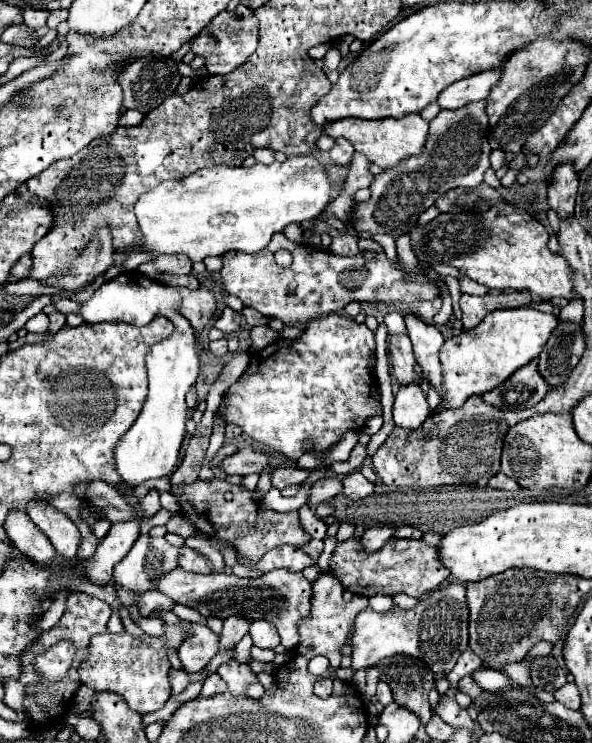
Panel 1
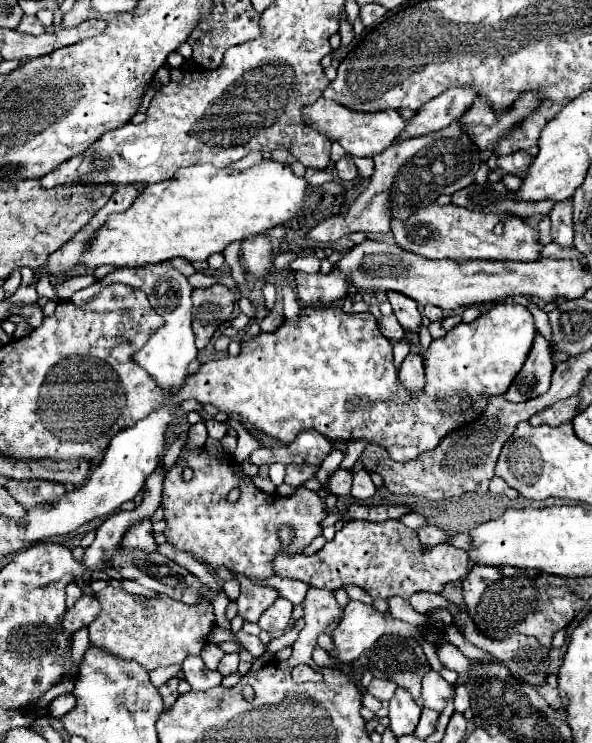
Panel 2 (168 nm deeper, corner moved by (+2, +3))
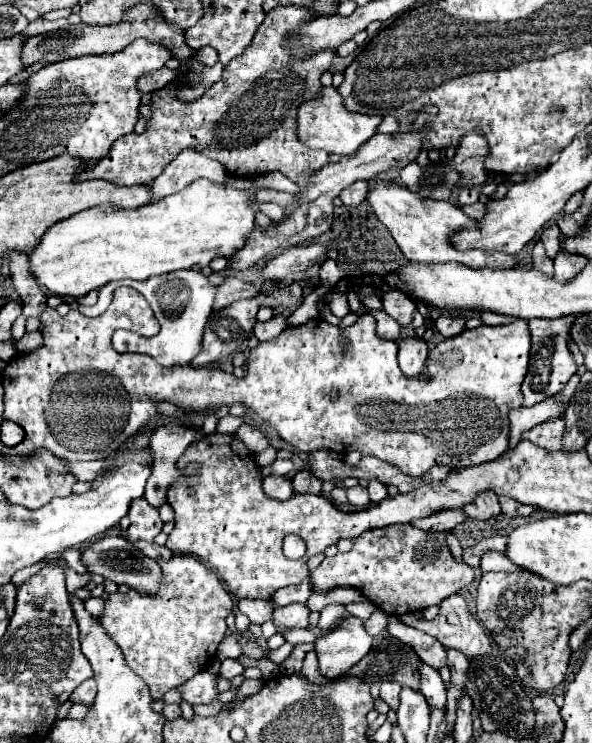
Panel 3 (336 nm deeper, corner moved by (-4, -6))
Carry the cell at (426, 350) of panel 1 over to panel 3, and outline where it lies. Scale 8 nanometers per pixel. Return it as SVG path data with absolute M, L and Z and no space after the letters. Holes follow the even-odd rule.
M390 289L382 295L382 309L394 317L402 327L412 323L412 315L416 311L416 305L410 297L406 297L406 293L398 293L396 289Z

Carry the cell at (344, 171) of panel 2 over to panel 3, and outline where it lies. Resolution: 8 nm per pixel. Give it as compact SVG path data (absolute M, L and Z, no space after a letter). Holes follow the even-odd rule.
M356 181L340 193L340 199L346 207L358 207L366 199L366 191L368 191L368 183L366 181Z

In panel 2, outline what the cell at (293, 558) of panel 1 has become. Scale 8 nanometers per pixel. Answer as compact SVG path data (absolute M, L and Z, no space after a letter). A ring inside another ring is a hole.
M352 520L336 532L334 540L326 542L322 550L312 556L288 554L286 550L276 554L274 574L282 578L302 580L314 588L338 590L354 584L364 588L372 598L410 598L416 592L440 594L448 582L456 582L468 574L468 556L450 544L436 544L424 548L414 530L396 520L372 524L364 520Z

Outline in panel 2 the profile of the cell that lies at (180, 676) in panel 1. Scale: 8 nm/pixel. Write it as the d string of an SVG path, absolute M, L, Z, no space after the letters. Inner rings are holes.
M170 678L166 684L162 684L158 690L160 690L160 696L162 696L162 700L164 700L164 708L170 708L174 702L176 702L176 698L180 696L178 694L178 678Z

